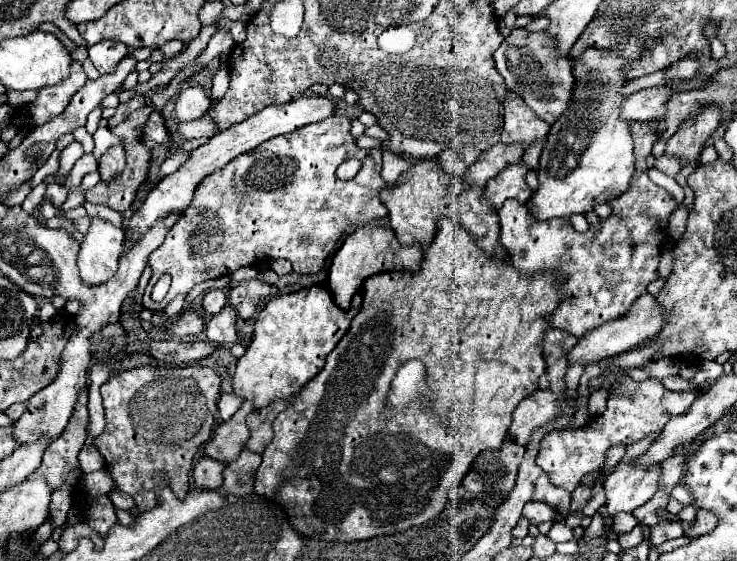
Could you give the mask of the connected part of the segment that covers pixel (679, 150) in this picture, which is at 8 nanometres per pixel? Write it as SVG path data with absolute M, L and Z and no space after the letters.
M704 107L704 111L698 111L696 119L688 119L688 123L684 123L684 127L666 141L664 155L674 155L684 163L698 163L698 157L710 135L716 131L720 119L718 109Z

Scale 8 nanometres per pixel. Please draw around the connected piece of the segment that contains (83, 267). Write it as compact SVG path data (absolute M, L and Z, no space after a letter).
M94 217L90 233L84 237L78 253L80 279L90 287L106 283L118 271L118 259L122 255L124 231L112 223Z

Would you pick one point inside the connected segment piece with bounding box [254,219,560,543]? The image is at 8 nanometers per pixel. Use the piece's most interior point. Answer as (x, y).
(341, 474)

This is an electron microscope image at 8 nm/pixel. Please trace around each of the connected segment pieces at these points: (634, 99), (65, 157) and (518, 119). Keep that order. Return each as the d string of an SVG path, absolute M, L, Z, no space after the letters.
M650 87L642 89L628 99L624 99L620 107L622 121L652 121L664 115L664 103L668 103L672 95L670 87Z
M73 142L67 146L62 152L60 157L60 168L55 174L59 179L66 178L76 161L84 154L84 150L78 142Z
M514 93L508 95L508 103L504 103L504 129L502 143L512 145L520 143L524 149L536 143L538 139L546 139L550 127Z

